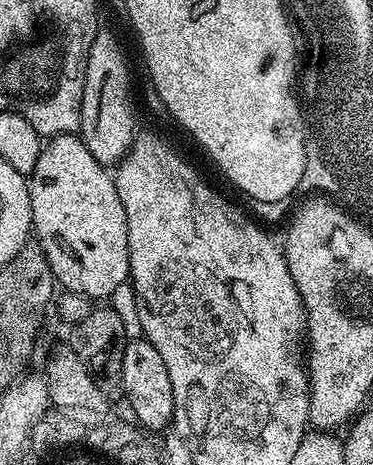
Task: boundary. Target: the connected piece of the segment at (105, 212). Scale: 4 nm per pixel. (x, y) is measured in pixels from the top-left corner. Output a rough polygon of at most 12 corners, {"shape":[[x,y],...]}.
{"shape":[[58,134],[29,176],[33,234],[63,290],[131,277],[112,171]]}

